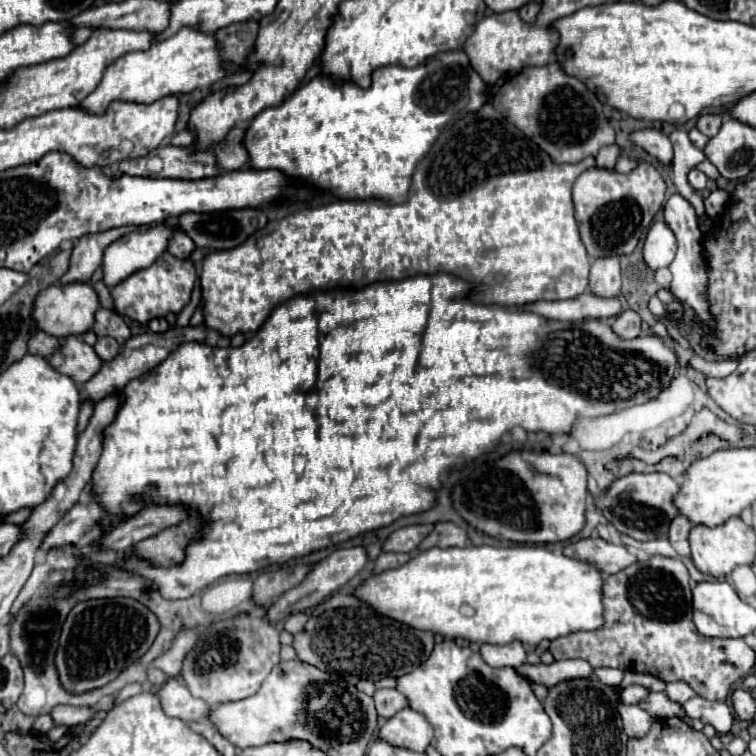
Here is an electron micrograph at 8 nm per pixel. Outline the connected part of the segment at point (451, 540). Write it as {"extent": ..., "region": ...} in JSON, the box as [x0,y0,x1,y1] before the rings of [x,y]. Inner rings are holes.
{"extent":[418,522,470,552],"region":[[[438,522],[434,532],[426,540],[422,540],[422,544],[418,546],[418,552],[434,548],[438,544],[440,544],[440,548],[446,548],[446,546],[466,546],[470,542],[468,542],[466,532],[460,526],[456,526],[454,522]]]}

